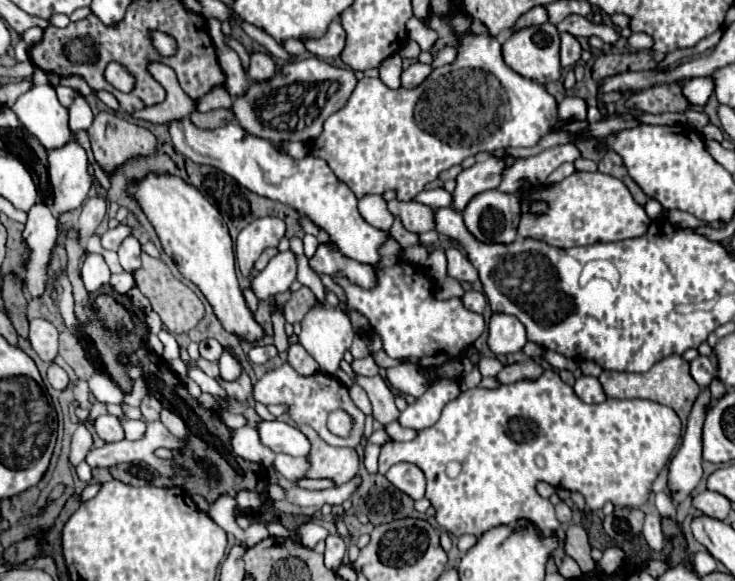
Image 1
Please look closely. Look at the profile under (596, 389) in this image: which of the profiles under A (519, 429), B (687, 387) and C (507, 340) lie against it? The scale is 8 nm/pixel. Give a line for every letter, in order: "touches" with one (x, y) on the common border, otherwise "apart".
A: touches (583, 400)
B: touches (602, 387)
C: apart

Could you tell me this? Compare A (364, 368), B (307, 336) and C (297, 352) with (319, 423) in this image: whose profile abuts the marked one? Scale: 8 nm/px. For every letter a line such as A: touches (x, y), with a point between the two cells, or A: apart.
A: apart
B: touches (326, 372)
C: touches (300, 373)

